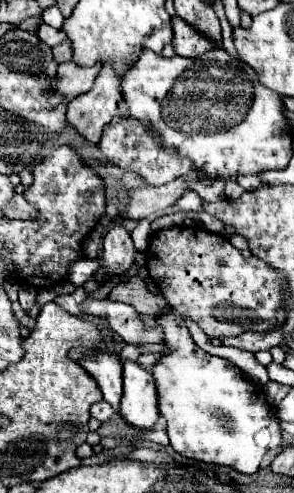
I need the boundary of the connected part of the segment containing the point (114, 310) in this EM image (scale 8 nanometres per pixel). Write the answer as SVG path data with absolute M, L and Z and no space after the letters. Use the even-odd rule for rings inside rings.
M87 299L81 305L83 313L97 315L109 321L111 329L123 337L125 343L131 345L143 345L143 343L163 343L165 333L161 325L145 327L143 319L135 311L133 305L127 303L115 303L109 299Z

